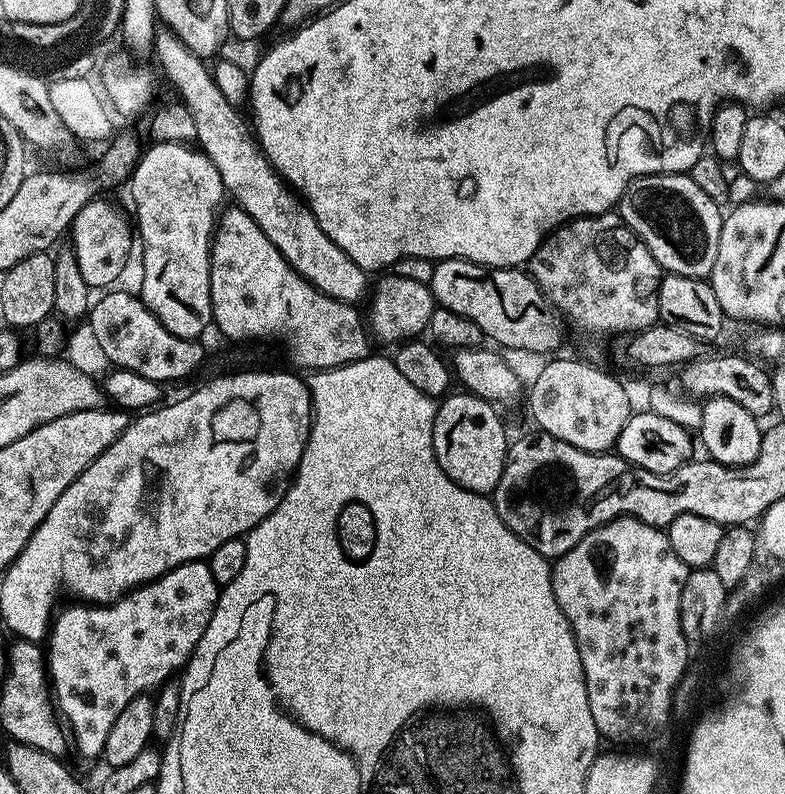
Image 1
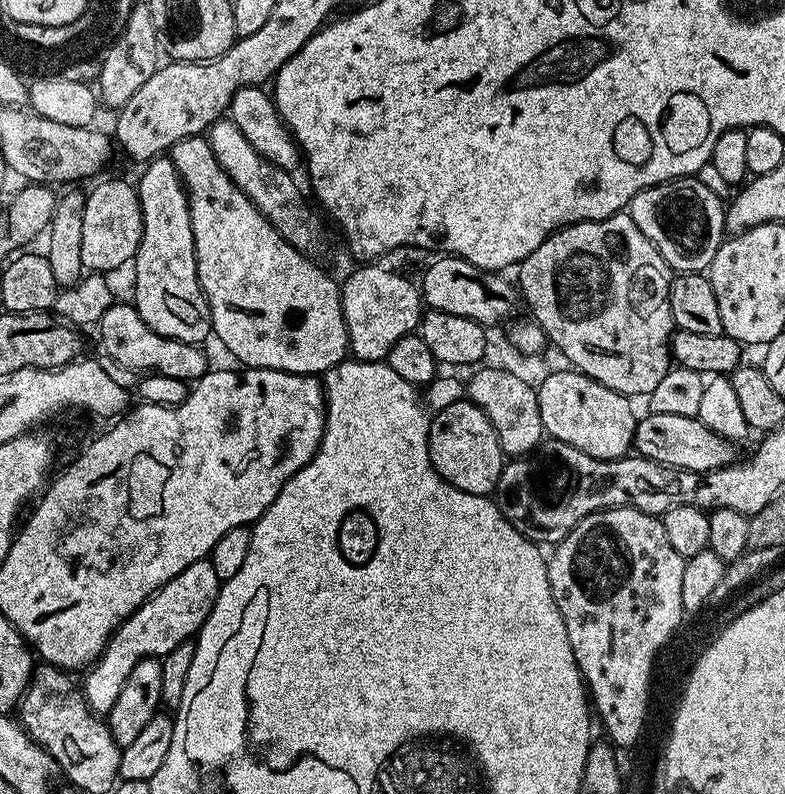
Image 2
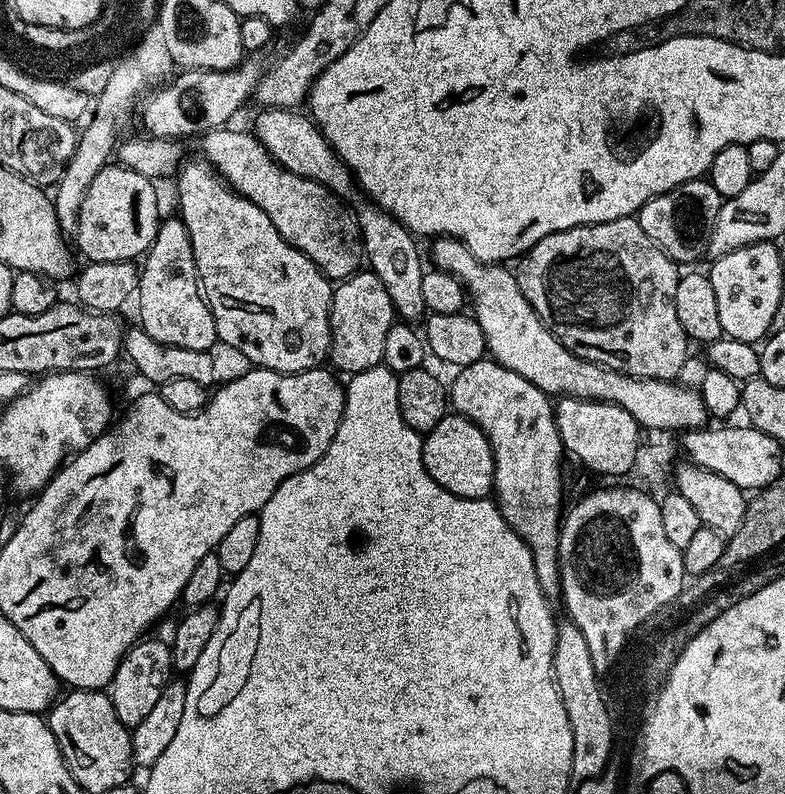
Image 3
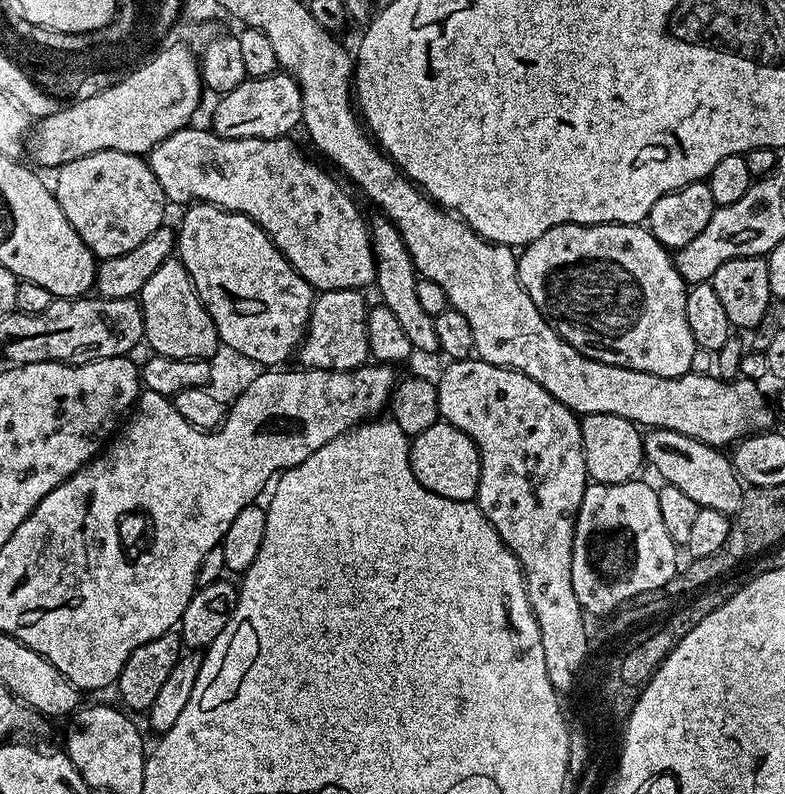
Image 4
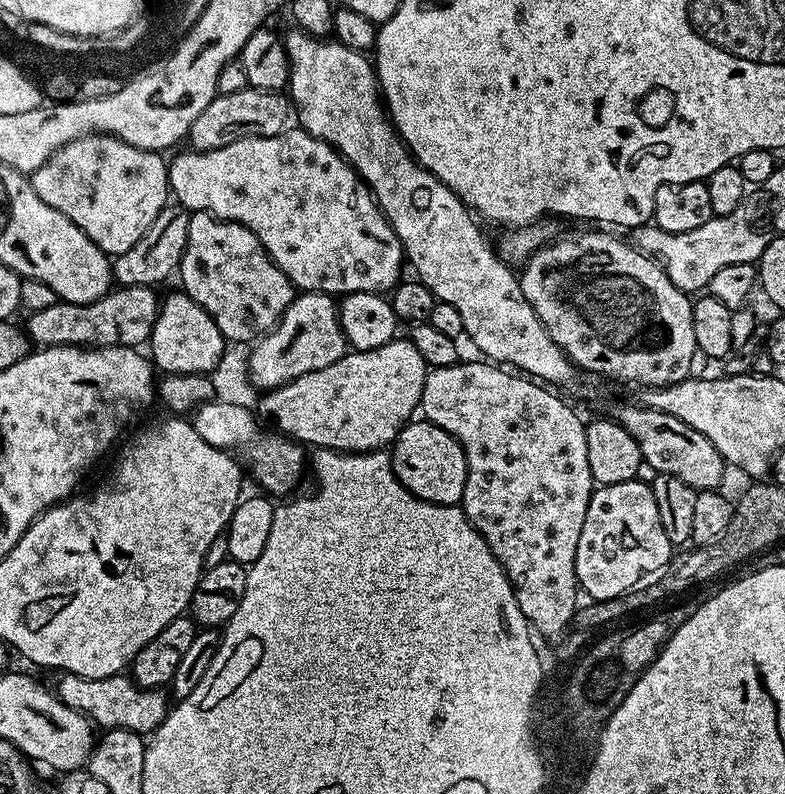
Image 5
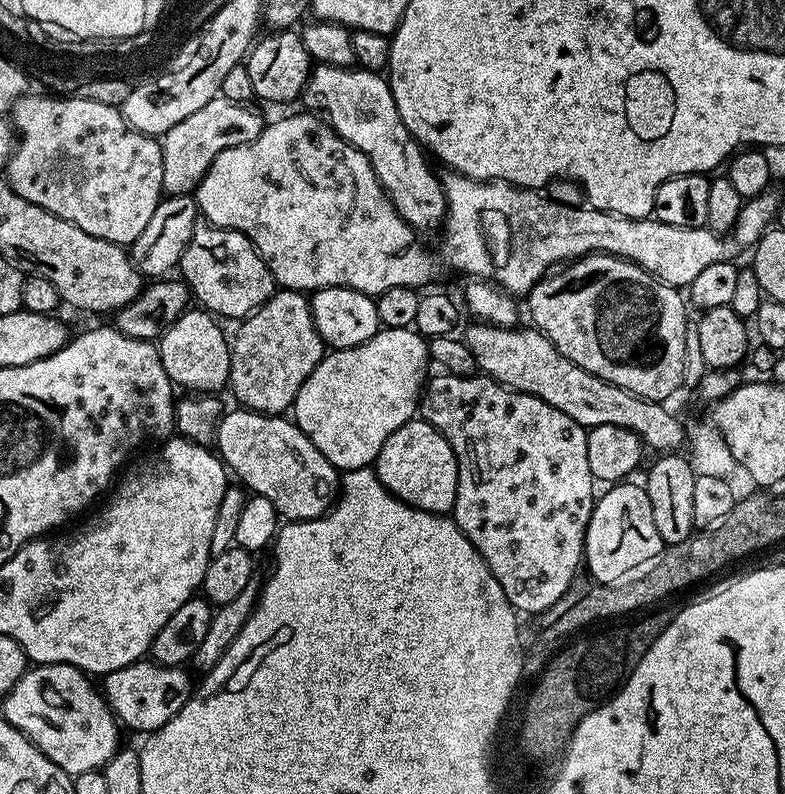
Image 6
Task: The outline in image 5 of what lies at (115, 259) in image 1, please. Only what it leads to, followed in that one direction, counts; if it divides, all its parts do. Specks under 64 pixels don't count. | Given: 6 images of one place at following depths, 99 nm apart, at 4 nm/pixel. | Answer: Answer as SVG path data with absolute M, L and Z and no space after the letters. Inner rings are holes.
M93 134L70 141L53 153L49 160L31 173L30 179L34 186L34 194L46 202L46 206L54 206L58 214L66 214L90 242L94 242L109 257L115 258L126 254L146 230L158 218L158 214L170 200L168 186L168 164L159 151L138 149L129 142L119 140L111 134Z

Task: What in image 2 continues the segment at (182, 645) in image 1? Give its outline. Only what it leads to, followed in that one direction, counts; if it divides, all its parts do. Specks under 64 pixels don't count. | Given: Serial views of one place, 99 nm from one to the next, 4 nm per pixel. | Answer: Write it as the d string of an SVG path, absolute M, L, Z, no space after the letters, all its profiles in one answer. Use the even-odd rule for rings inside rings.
M211 559L199 560L186 566L182 574L170 578L166 586L162 586L145 604L138 606L134 614L125 618L108 639L108 644L95 664L87 669L88 677L84 680L82 695L87 700L88 707L97 714L107 714L114 706L114 698L118 698L126 678L130 678L130 670L135 664L168 656L170 650L174 650L182 642L192 640L206 618L210 618L210 610L214 610L221 583L218 574L214 574Z

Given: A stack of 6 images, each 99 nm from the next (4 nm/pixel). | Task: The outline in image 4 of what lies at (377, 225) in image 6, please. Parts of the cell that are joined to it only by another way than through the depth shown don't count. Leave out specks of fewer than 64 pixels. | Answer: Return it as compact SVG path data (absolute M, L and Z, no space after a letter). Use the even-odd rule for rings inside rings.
M189 126L178 130L174 134L170 134L170 138L166 138L162 142L158 142L156 146L146 156L149 166L154 170L154 178L158 178L158 186L162 186L165 201L172 200L179 206L188 206L193 202L203 202L206 204L216 204L219 208L224 208L228 212L241 212L243 216L248 216L256 223L261 230L265 232L274 242L274 246L278 246L278 250L288 260L290 266L294 266L294 270L298 270L298 274L302 274L302 278L306 278L306 282L317 293L329 292L330 290L364 290L376 279L376 258L372 254L372 239L368 233L369 221L364 220L364 216L360 213L358 205L352 201L352 196L323 168L320 164L315 164L312 160L307 160L294 145L291 139L281 138L278 140L235 140L234 138L222 138L217 136L215 132L207 127L196 128L197 126Z

